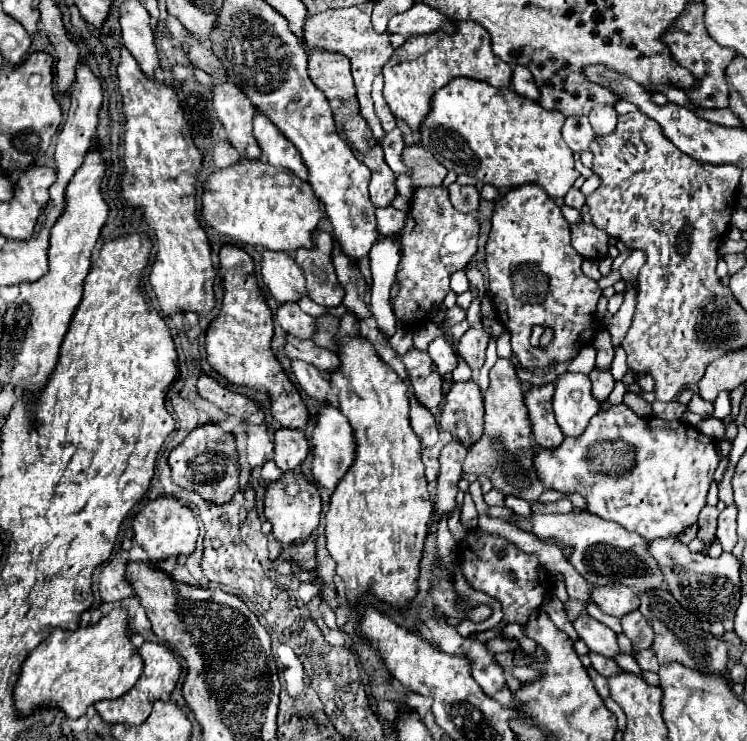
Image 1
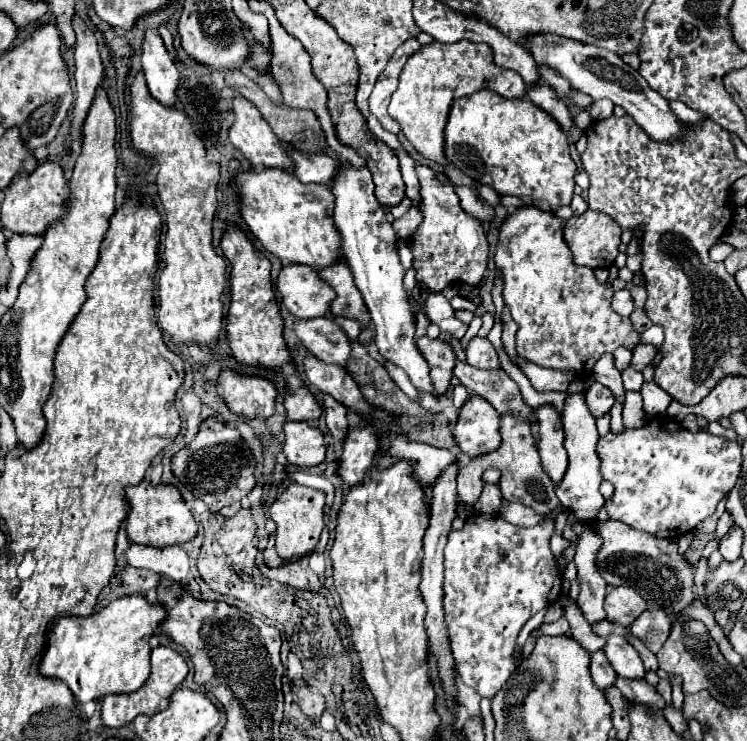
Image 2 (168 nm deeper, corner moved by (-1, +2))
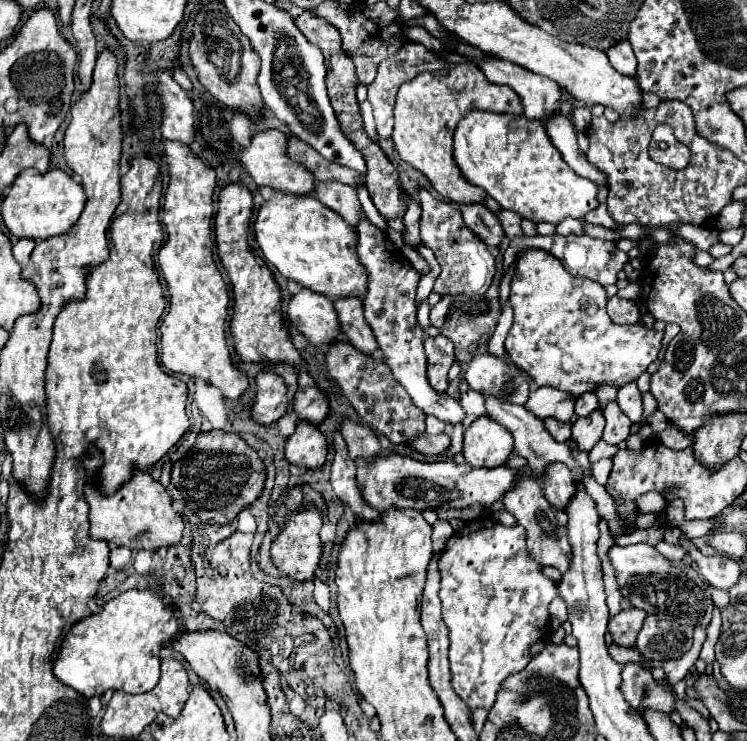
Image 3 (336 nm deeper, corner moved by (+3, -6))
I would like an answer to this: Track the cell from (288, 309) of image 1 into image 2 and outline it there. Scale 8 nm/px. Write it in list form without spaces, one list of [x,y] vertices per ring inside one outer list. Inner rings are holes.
[[[307,319],[295,323],[295,333],[303,345],[321,361],[347,369],[351,343],[347,333],[333,319]]]

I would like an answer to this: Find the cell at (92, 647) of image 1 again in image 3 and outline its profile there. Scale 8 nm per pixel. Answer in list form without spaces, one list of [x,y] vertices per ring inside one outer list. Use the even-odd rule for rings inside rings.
[[[125,591],[107,601],[97,615],[89,615],[71,627],[53,663],[53,675],[85,699],[117,689],[125,693],[147,693],[159,681],[161,643],[177,631],[177,611],[159,593]]]

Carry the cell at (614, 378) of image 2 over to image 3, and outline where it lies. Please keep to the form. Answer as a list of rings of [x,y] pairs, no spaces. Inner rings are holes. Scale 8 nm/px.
[[[609,401],[603,409],[603,415],[607,419],[607,425],[605,425],[605,431],[603,431],[603,441],[607,443],[613,443],[617,445],[619,441],[625,441],[627,435],[629,435],[629,427],[631,427],[631,421],[629,417],[619,409],[617,401]]]

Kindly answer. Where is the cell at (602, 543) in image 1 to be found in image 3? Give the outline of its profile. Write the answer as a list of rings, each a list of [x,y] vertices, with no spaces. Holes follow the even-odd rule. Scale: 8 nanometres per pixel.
[[[647,543],[627,547],[613,545],[607,551],[607,557],[615,569],[621,597],[625,597],[633,607],[681,625],[709,625],[713,611],[711,593],[703,577],[687,561],[669,561]]]

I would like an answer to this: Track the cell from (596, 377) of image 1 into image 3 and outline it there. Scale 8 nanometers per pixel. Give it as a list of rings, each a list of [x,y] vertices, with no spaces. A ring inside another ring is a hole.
[[[595,409],[587,417],[579,417],[573,423],[573,439],[577,441],[577,447],[589,451],[601,439],[603,427],[605,427],[605,417],[601,409]]]

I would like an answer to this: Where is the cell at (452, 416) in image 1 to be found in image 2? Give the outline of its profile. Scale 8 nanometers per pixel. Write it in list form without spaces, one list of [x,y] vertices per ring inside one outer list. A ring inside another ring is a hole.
[[[471,397],[455,425],[455,441],[469,457],[479,457],[495,451],[501,445],[499,413],[485,399]]]

